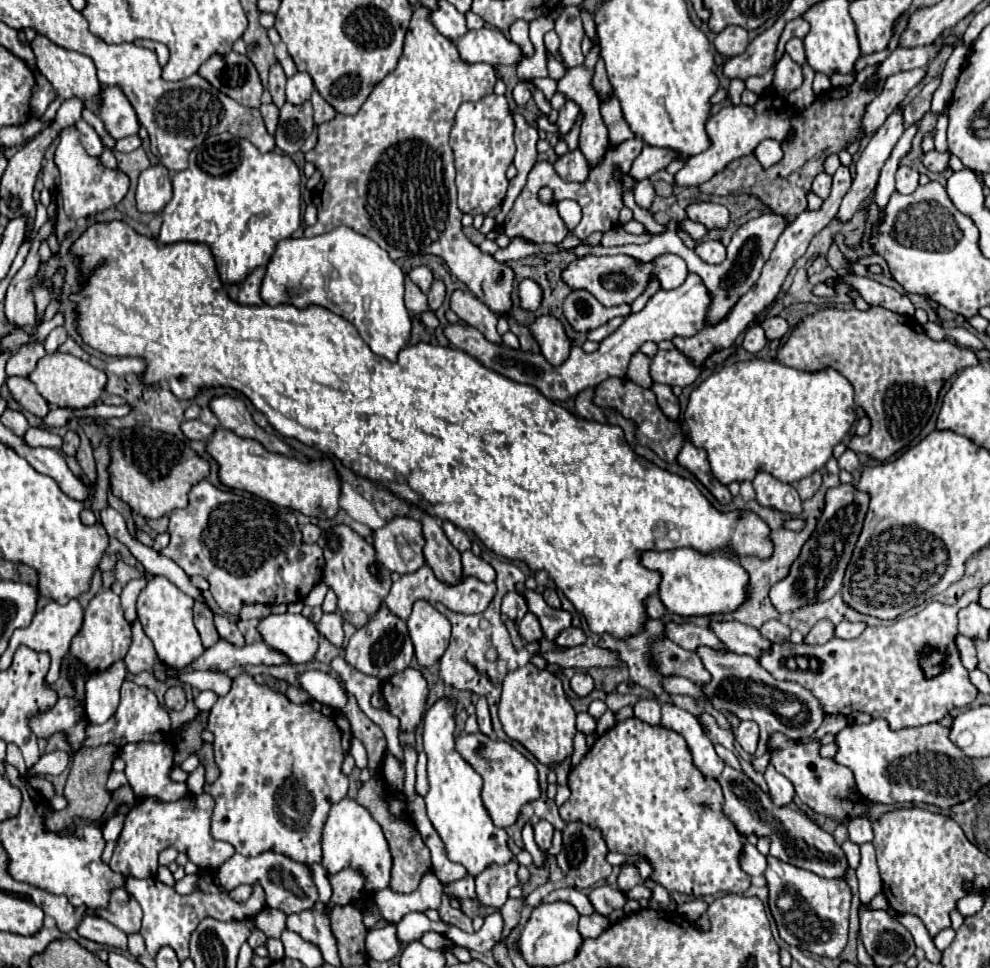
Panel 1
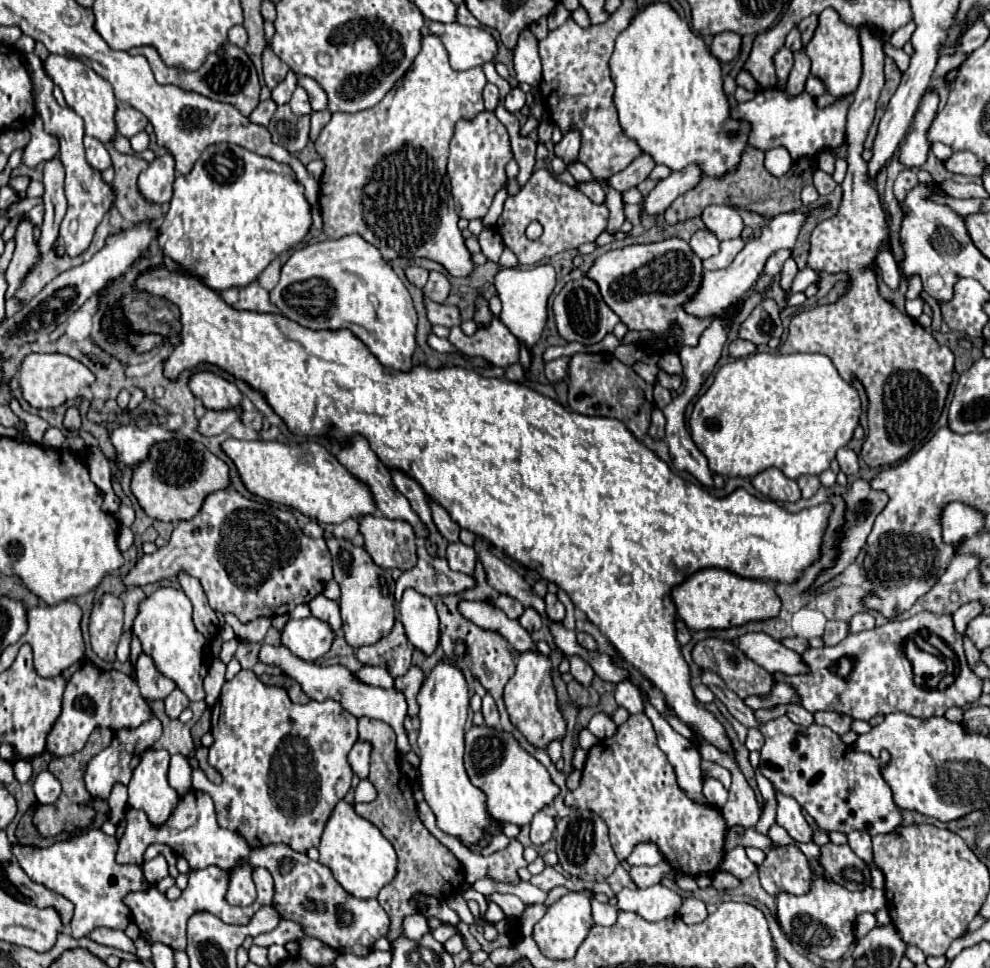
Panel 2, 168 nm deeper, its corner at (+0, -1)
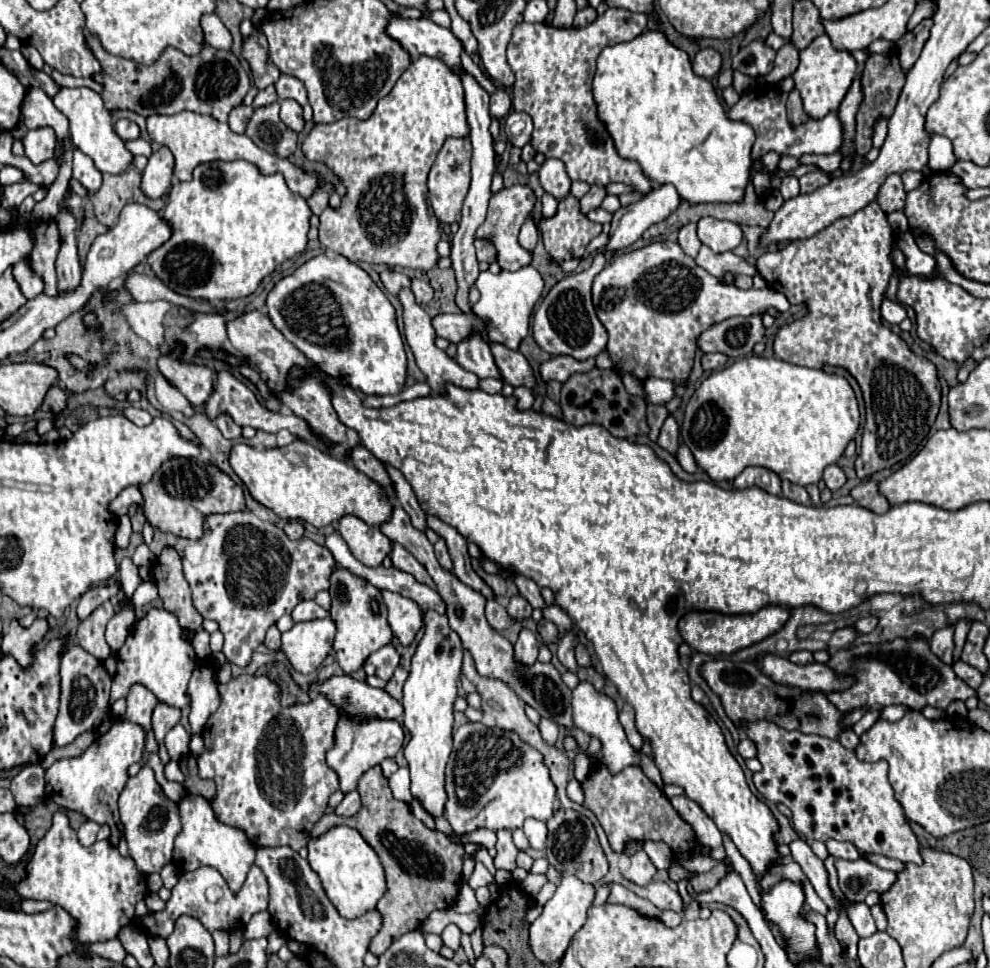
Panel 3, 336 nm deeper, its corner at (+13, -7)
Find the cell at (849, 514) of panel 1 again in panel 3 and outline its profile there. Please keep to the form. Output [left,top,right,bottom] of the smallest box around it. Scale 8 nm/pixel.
[851,479,889,513]

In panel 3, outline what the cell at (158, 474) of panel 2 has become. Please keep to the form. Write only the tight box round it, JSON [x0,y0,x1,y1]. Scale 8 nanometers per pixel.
[141,459,247,539]

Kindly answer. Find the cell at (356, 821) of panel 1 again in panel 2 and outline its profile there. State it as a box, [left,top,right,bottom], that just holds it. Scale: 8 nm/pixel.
[320,801,396,899]

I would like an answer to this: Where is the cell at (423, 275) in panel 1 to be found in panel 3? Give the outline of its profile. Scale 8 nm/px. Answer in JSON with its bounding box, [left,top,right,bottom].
[381,269,411,295]

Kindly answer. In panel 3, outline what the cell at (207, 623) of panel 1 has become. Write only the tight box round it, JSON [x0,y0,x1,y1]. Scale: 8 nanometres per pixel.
[151,547,203,629]

